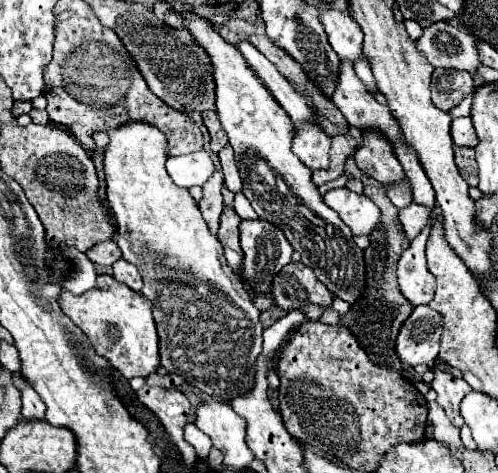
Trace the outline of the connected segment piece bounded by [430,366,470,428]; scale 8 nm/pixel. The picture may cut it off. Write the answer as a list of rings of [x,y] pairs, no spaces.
[[[434,366],[432,372],[434,372],[434,380],[430,386],[438,394],[436,402],[444,408],[450,422],[460,428],[464,424],[464,418],[460,416],[460,402],[466,396],[466,392],[470,392],[470,384],[466,384],[464,378],[456,378],[450,372],[440,370],[438,366]]]

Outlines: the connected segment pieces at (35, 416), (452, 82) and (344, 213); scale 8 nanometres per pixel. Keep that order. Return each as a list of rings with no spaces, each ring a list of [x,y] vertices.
[[[14,374],[14,384],[22,392],[22,416],[26,420],[44,420],[46,406],[42,404],[40,396],[32,390],[32,386],[22,376],[16,376],[16,374]]]
[[[438,68],[432,74],[430,90],[434,106],[450,112],[466,94],[472,92],[472,80],[466,76],[466,72],[446,72],[444,68]]]
[[[336,188],[324,194],[326,204],[340,214],[340,218],[352,228],[354,236],[370,234],[380,220],[378,206],[364,194],[350,192],[348,188]]]

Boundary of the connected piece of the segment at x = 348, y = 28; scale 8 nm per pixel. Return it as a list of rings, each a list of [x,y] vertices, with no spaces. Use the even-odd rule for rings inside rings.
[[[320,10],[318,18],[330,46],[342,60],[366,60],[362,56],[362,30],[358,30],[358,24],[350,16],[340,10]]]

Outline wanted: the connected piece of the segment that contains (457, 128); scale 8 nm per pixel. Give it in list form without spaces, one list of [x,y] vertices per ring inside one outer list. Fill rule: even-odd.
[[[454,118],[450,134],[452,134],[454,146],[474,148],[478,144],[478,138],[476,138],[476,132],[474,132],[474,126],[472,126],[470,118]]]

